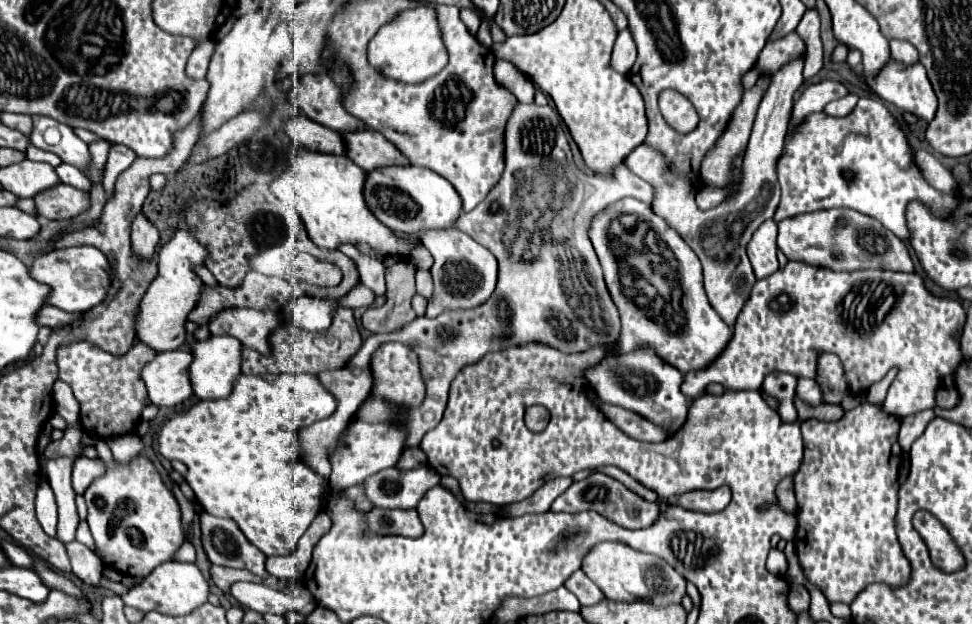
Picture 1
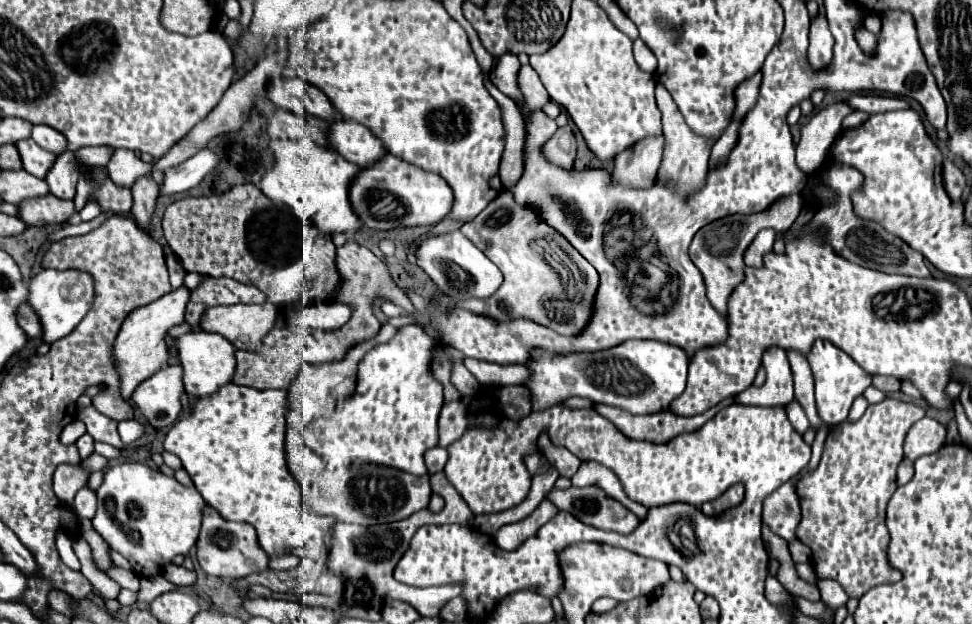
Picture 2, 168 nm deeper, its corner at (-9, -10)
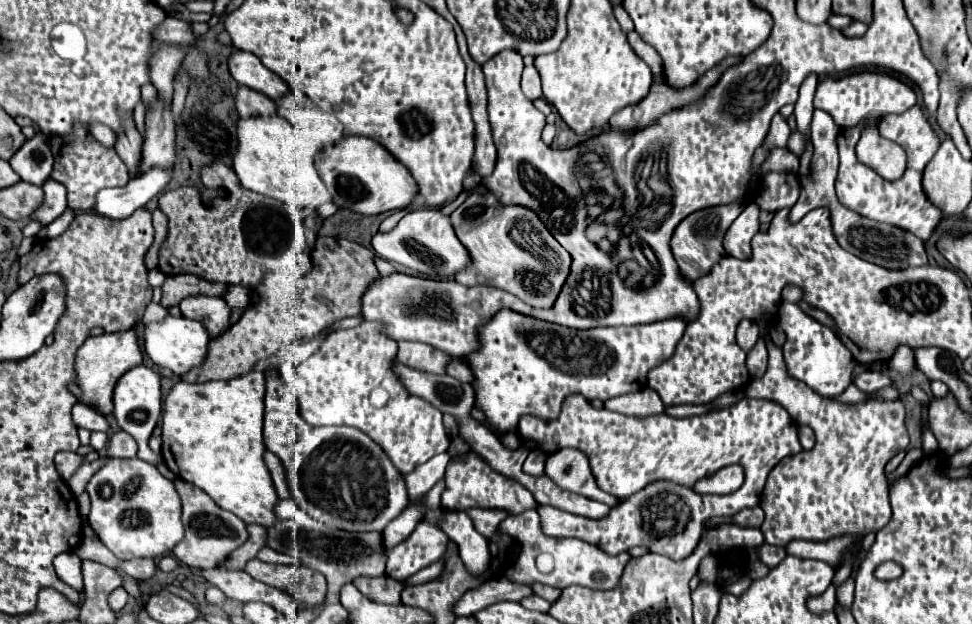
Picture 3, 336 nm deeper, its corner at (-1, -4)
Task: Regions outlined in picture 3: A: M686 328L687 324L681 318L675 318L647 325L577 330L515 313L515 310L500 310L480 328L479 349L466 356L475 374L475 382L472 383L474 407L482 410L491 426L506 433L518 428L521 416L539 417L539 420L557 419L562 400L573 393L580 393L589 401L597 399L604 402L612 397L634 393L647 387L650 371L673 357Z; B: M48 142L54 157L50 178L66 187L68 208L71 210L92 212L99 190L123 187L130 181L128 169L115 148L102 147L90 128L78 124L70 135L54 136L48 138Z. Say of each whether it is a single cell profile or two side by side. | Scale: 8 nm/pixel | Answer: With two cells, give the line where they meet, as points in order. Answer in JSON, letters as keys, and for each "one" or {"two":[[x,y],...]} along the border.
{"A":"one","B":"one"}

